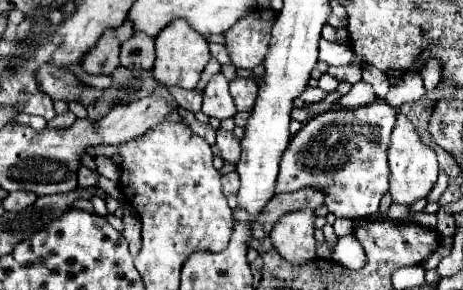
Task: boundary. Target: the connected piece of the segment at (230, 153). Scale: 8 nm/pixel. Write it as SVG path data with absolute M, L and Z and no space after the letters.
M218 129L218 139L216 139L216 145L218 149L222 151L222 159L228 161L228 163L236 163L240 159L240 139L232 133L232 131L224 131L224 129Z

